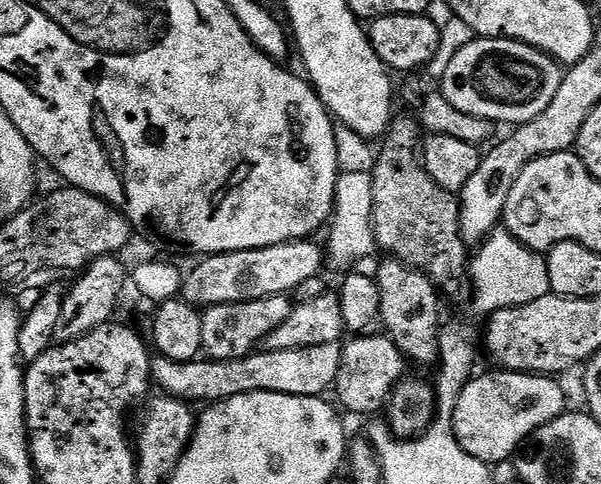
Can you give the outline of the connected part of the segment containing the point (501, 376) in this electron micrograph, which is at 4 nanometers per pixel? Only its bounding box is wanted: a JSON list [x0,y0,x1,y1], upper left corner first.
[451,371,568,462]

